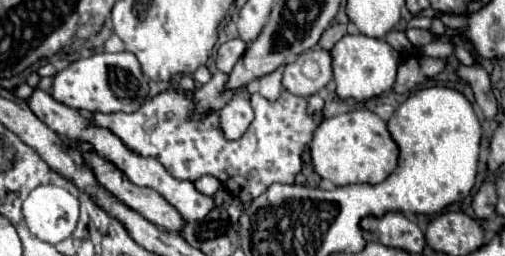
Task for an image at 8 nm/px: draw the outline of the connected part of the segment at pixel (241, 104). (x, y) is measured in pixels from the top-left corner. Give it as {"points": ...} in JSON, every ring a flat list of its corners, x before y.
{"points":[[245,96,233,98,221,112,219,112,219,128,227,140,239,140,243,132,251,126,253,108]]}

